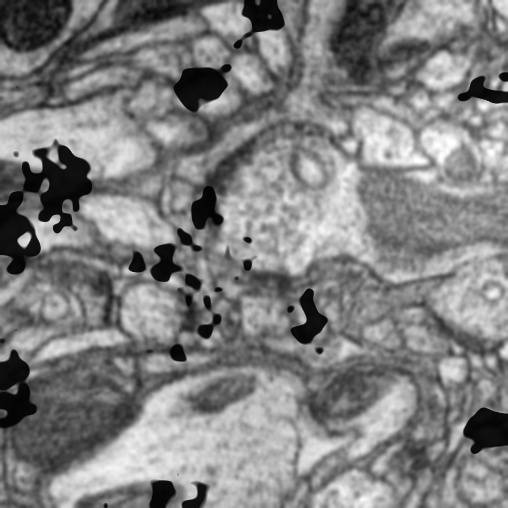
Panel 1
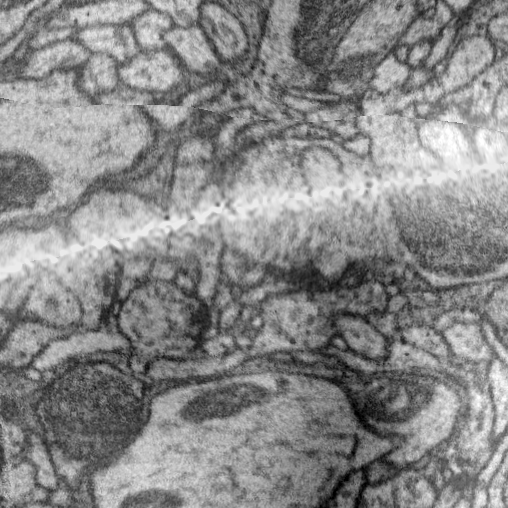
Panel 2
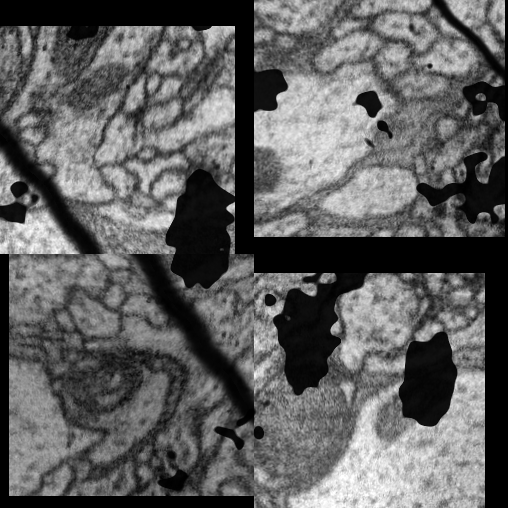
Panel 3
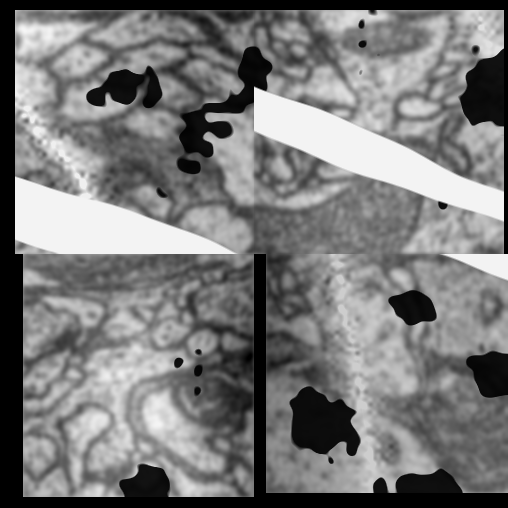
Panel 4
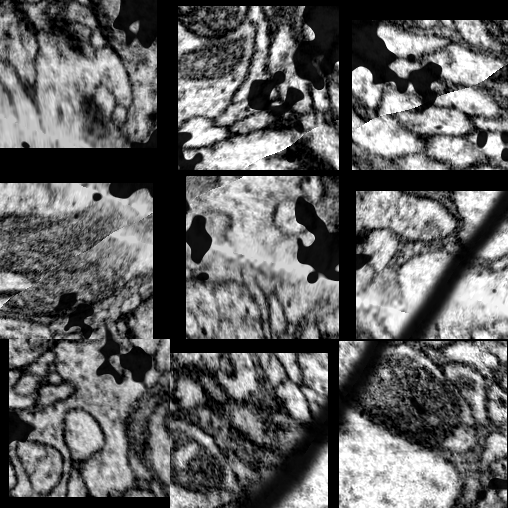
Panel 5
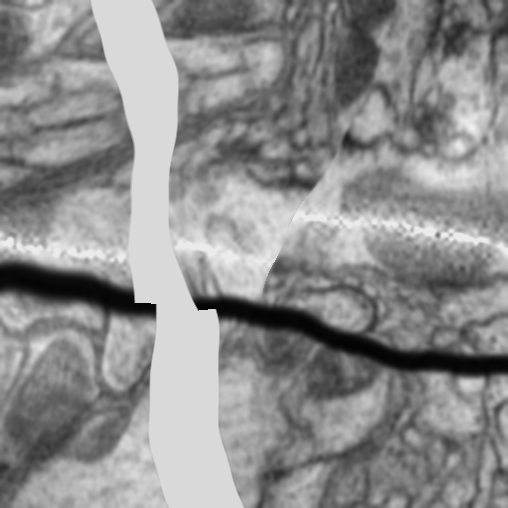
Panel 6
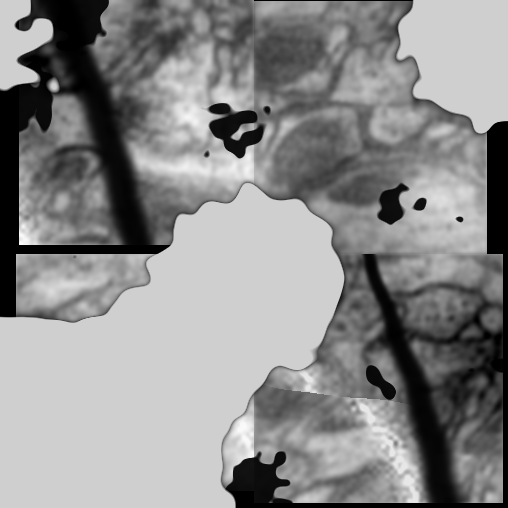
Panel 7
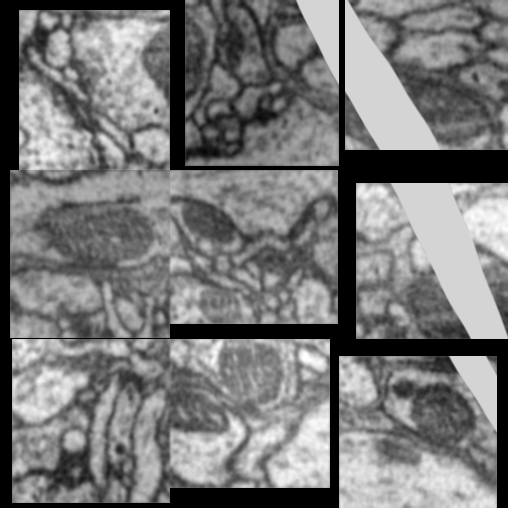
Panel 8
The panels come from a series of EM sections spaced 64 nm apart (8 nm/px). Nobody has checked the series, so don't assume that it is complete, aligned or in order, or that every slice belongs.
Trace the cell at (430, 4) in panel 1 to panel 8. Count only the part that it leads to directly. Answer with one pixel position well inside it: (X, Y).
(141, 74)

